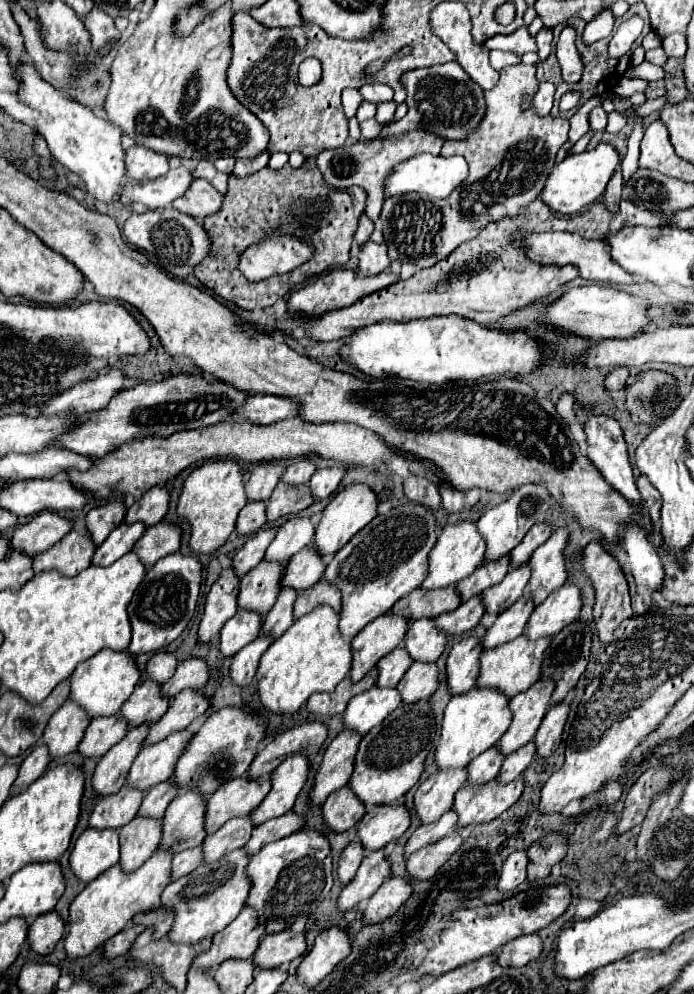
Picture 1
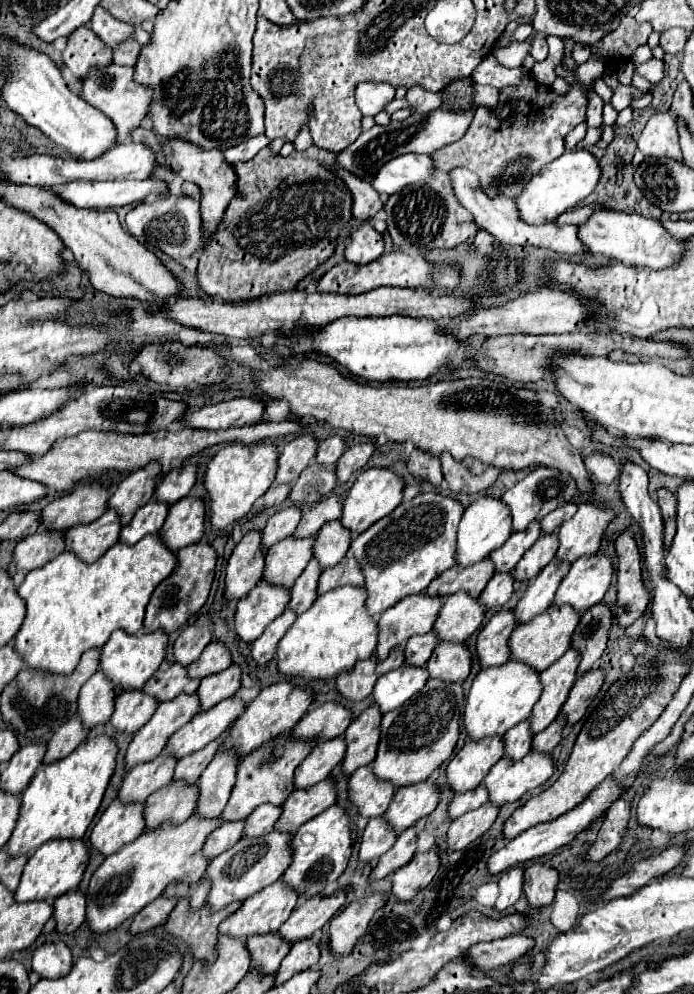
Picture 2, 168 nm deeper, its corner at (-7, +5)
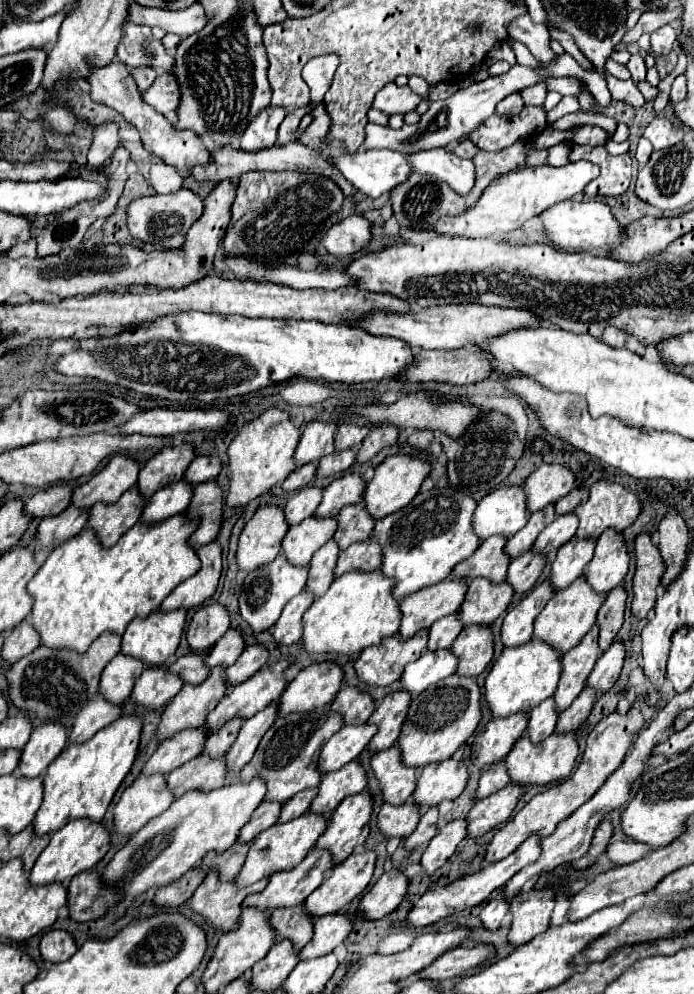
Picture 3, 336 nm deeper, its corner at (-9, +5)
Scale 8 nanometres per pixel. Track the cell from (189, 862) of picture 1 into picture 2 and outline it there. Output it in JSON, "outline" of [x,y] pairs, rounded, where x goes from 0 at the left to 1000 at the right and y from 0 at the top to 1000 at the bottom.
{"outline":[[[347,824],[347,826],[327,826],[327,828],[321,828],[316,834],[310,834],[310,836],[301,840],[298,848],[295,848],[295,856],[293,856],[295,862],[307,864],[307,862],[318,860],[321,856],[333,854],[333,852],[347,844],[350,828],[353,828],[353,824]]]}

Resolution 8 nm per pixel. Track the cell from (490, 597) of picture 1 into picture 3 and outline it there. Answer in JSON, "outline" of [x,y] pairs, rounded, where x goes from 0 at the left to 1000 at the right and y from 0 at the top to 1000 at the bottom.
{"outline":[[[826,516],[805,518],[794,528],[788,528],[777,536],[777,540],[774,540],[771,548],[768,548],[768,556],[774,556],[774,558],[794,558],[797,554],[803,554],[808,548],[814,548],[817,544],[826,542],[831,526],[834,524],[829,524]]]}

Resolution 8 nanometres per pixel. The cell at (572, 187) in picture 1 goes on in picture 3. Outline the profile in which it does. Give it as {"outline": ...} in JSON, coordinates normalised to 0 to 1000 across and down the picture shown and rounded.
{"outline":[[[826,162],[811,168],[797,166],[777,166],[777,168],[759,168],[745,170],[719,176],[690,198],[682,210],[673,214],[664,214],[661,218],[638,218],[638,222],[630,224],[627,232],[633,234],[650,234],[650,236],[667,236],[667,238],[722,238],[742,230],[748,230],[756,222],[765,218],[780,216],[794,206],[803,206],[808,202],[823,200],[831,194],[840,194],[840,190],[863,176],[863,168],[852,162]]]}

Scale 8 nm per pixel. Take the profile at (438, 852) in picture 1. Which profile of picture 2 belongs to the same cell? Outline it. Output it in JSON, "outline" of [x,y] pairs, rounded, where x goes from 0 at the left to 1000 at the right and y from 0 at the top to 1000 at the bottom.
{"outline":[[[693,810],[690,814],[682,814],[664,822],[659,822],[647,834],[644,842],[644,852],[647,856],[659,856],[682,848],[687,842],[693,842],[716,824],[719,814],[716,810]]]}

